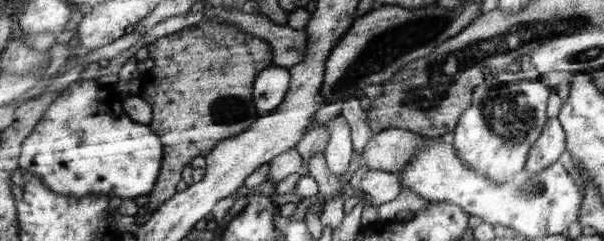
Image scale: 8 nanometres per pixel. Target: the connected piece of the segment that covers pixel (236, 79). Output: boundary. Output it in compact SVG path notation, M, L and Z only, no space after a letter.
M217 17L202 19L194 26L159 37L148 44L147 49L154 65L147 70L137 95L152 105L152 121L148 125L162 139L165 157L158 182L153 192L147 195L151 198L147 207L139 207L137 214L142 216L151 216L158 211L158 207L175 196L177 184L182 181L183 168L191 164L195 157L207 156L219 142L239 136L254 124L259 116L254 104L254 81L259 72L273 65L273 51L263 38L252 36L228 21L218 21Z

